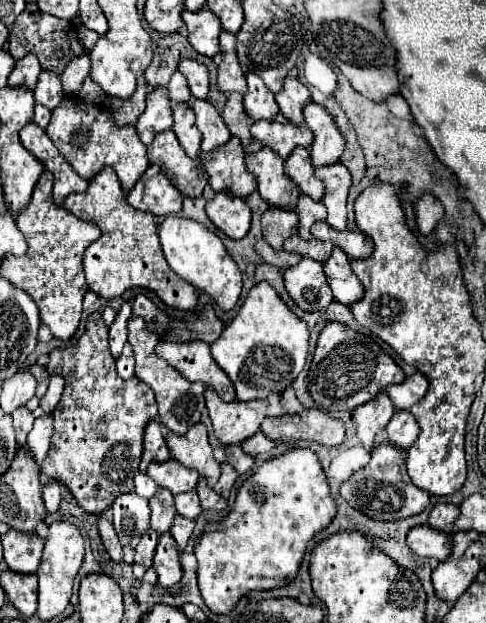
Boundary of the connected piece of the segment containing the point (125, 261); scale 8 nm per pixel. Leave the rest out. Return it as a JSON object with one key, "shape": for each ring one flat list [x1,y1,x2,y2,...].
{"shape":[[102,167,102,171,96,177,92,177,92,181,88,183,88,189,84,193,68,195,62,203,62,207,68,209,70,213,74,213,76,217,94,223,102,231,102,237,96,243,92,243,84,253,86,283,92,291,96,291,96,293,124,293,128,287,148,287,170,307,184,309,184,311,194,309,194,305,198,301,196,289,194,289,194,285,186,285,186,281,182,281,170,269,170,265,166,265,166,259,162,257,162,249,160,249,160,241,158,241,158,227,154,223,154,215,152,213,138,213,138,209,134,209,126,201,124,191,120,187,120,181,118,181,112,167]]}

